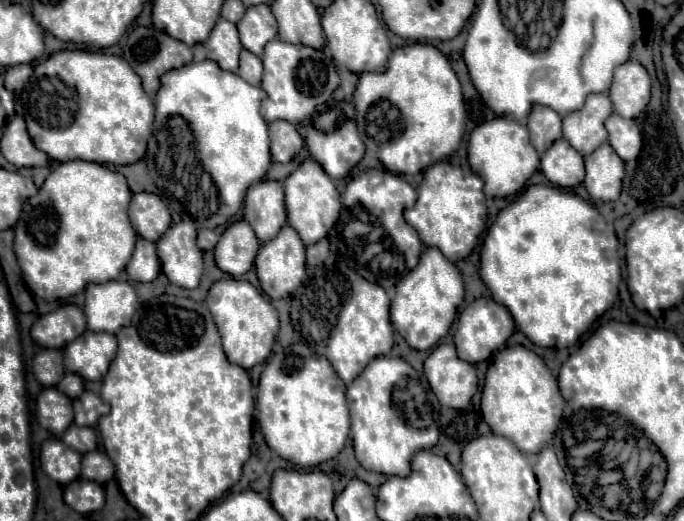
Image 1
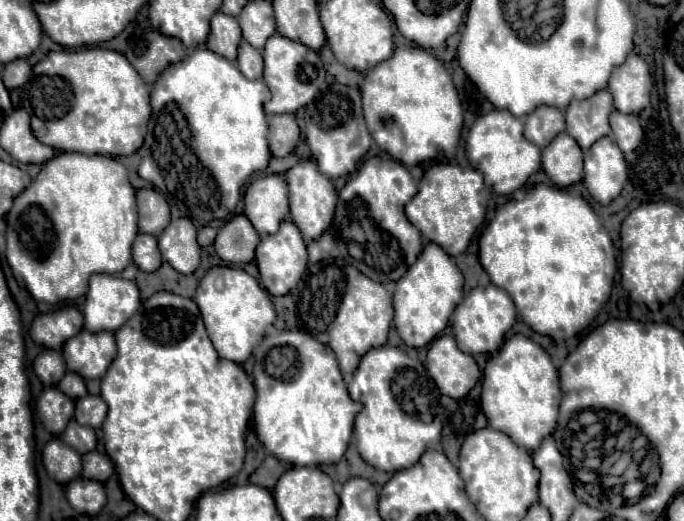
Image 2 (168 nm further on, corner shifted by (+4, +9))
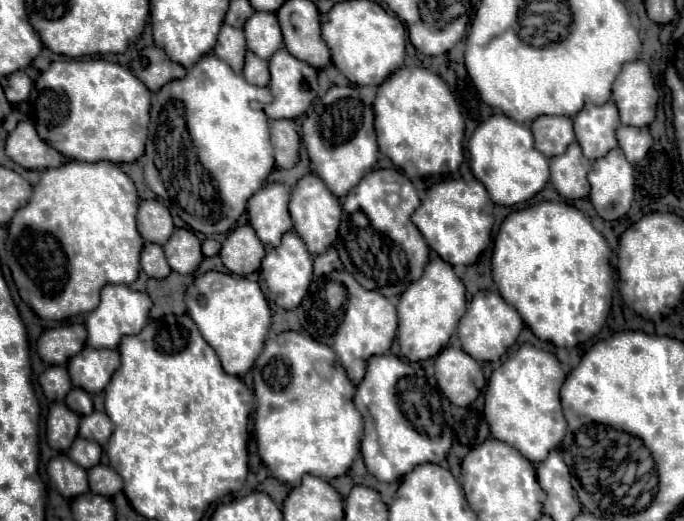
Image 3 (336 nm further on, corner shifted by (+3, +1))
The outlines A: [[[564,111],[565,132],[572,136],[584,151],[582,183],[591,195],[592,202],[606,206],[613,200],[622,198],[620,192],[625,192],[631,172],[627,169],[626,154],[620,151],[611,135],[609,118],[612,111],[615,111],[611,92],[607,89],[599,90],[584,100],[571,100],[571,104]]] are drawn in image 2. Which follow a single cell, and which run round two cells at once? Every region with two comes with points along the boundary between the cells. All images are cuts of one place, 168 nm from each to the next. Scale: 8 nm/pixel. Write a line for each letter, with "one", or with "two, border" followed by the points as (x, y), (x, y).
A: two, border (611, 136), (600, 137), (584, 152)

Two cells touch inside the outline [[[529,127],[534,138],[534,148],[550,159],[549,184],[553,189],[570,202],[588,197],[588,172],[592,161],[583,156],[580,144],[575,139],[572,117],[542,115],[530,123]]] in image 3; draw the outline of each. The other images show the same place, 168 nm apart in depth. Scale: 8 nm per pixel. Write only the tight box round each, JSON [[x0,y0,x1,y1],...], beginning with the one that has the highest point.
[[529,115,576,159],[549,141,592,202]]

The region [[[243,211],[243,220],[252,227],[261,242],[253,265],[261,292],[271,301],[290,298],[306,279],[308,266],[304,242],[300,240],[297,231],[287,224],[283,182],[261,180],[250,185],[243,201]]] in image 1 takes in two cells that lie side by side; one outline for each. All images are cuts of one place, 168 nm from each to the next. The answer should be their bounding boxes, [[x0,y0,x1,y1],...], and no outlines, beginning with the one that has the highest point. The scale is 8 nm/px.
[[243,180,287,244],[253,224,308,300]]

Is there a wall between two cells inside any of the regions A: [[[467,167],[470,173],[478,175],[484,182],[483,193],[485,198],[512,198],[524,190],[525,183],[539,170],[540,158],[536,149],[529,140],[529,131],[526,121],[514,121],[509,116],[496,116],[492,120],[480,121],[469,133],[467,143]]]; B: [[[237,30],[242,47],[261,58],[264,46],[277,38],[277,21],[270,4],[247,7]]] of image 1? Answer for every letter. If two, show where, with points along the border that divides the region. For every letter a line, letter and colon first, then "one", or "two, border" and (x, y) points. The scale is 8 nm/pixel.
A: one
B: one

